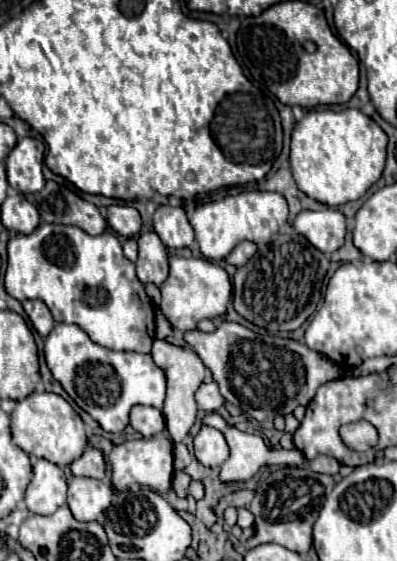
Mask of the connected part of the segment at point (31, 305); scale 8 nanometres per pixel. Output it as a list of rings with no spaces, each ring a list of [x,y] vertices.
[[[27,299],[27,301],[23,301],[23,309],[29,315],[33,327],[39,331],[39,335],[47,337],[55,325],[55,319],[53,319],[51,311],[47,309],[47,305],[39,299]]]

